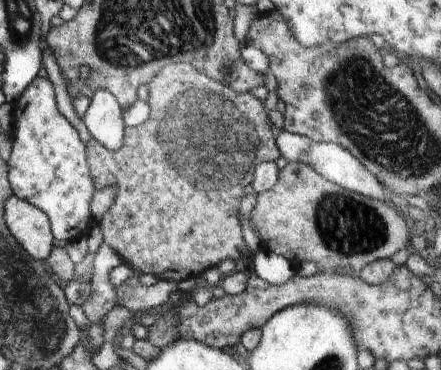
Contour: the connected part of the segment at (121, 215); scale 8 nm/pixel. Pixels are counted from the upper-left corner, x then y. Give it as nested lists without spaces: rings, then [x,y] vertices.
[[[171,64],[165,66],[153,80],[150,79],[146,85],[149,88],[148,104],[151,112],[149,118],[137,126],[127,126],[124,131],[123,146],[111,152],[104,144],[99,144],[92,139],[87,144],[86,158],[93,177],[93,182],[98,190],[104,190],[107,186],[116,186],[116,197],[110,208],[104,213],[100,222],[97,222],[103,233],[103,240],[107,246],[111,246],[121,257],[122,262],[127,262],[129,266],[135,267],[143,273],[153,274],[157,279],[168,280],[169,282],[181,282],[190,277],[197,277],[203,272],[217,267],[223,260],[238,260],[243,254],[249,251],[242,235],[241,222],[238,222],[238,212],[245,195],[243,188],[247,184],[252,184],[254,170],[263,161],[274,162],[282,154],[279,152],[275,136],[271,130],[268,111],[264,102],[257,100],[250,92],[236,93],[232,88],[217,82],[199,70],[194,69],[189,64]]]

